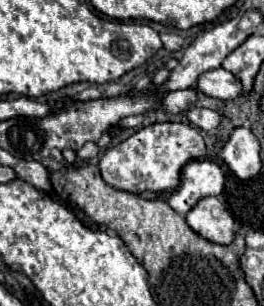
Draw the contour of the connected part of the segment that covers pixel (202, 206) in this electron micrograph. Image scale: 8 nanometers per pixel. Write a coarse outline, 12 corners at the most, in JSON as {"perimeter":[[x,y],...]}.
{"perimeter":[[202,198],[186,222],[202,238],[230,244],[236,221],[218,198]]}

